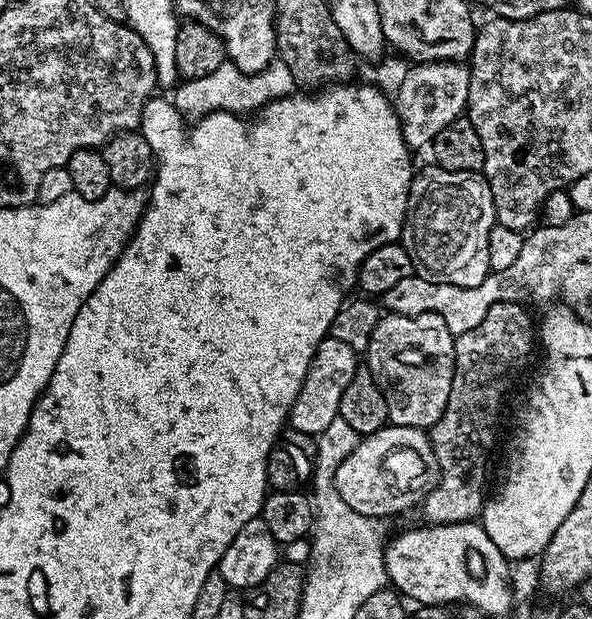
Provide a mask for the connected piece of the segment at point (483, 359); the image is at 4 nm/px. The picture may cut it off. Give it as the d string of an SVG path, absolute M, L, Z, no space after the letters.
M519 301L494 302L477 326L453 337L456 351L450 398L442 418L430 429L434 458L440 467L440 479L422 501L425 521L432 524L462 524L481 515L486 499L484 479L488 476L488 451L496 440L496 423L504 408L504 391L512 371L536 346L536 324Z

